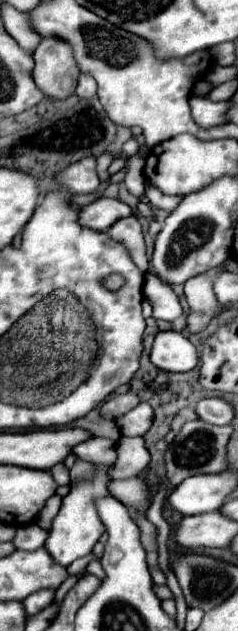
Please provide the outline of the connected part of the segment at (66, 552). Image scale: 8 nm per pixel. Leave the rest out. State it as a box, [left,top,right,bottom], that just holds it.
[45,463,113,567]

